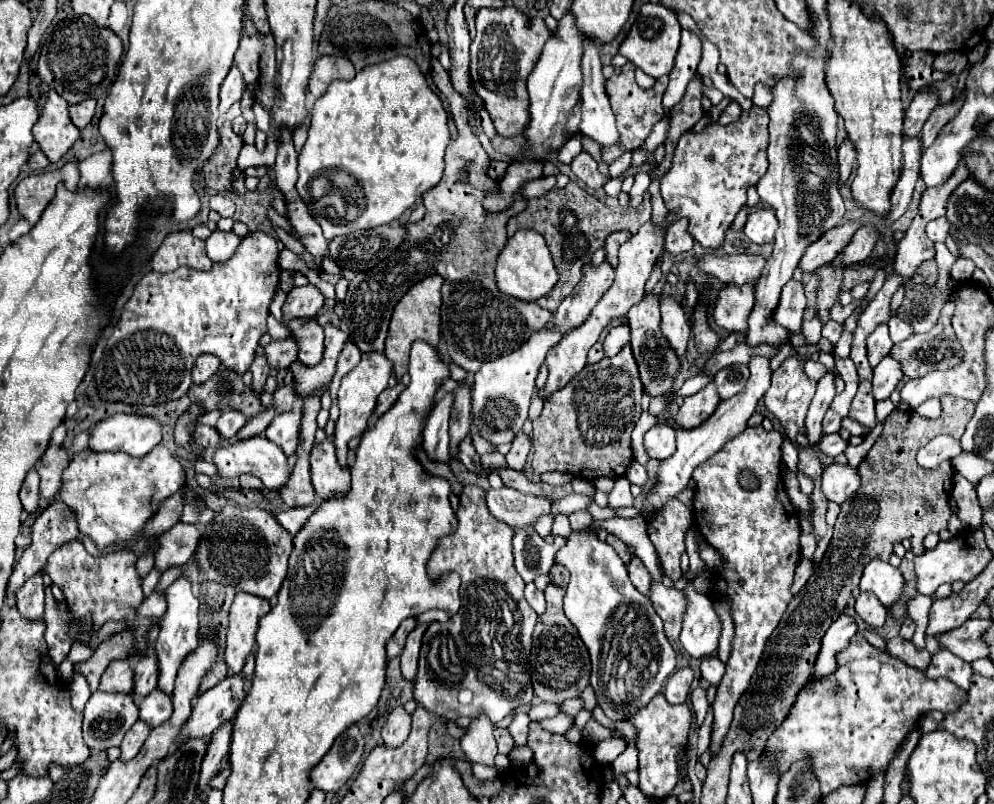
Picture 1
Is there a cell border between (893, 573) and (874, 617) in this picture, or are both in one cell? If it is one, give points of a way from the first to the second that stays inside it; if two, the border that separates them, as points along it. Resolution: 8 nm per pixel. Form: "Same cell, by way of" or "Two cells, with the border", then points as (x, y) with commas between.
Two cells, with the border (861, 591), (874, 592), (874, 595), (877, 595), (877, 598), (888, 609)

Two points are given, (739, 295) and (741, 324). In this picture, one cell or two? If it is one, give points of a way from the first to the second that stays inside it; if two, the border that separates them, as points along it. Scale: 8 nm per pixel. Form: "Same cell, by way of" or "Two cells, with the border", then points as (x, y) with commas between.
Same cell, by way of (740, 310)

